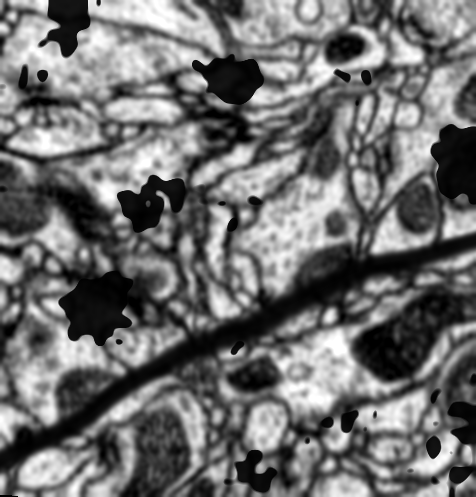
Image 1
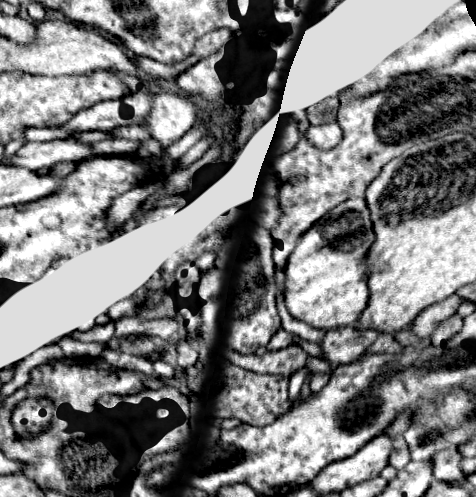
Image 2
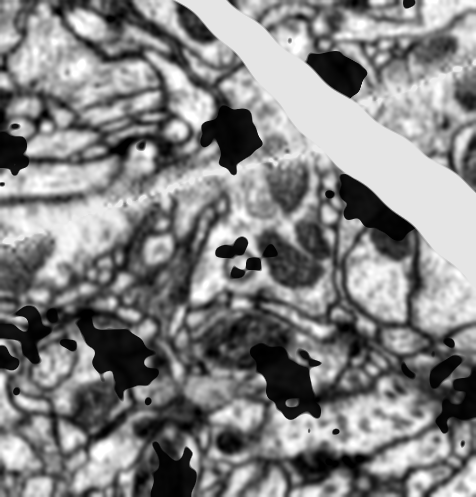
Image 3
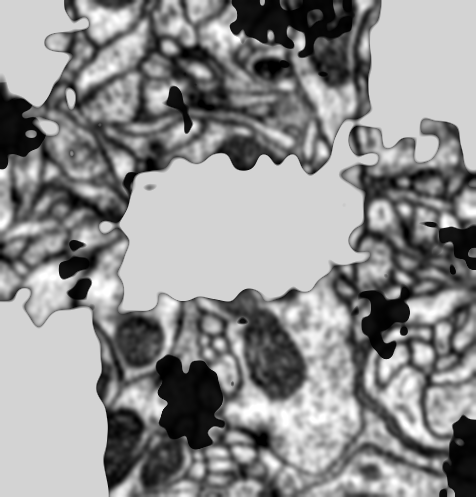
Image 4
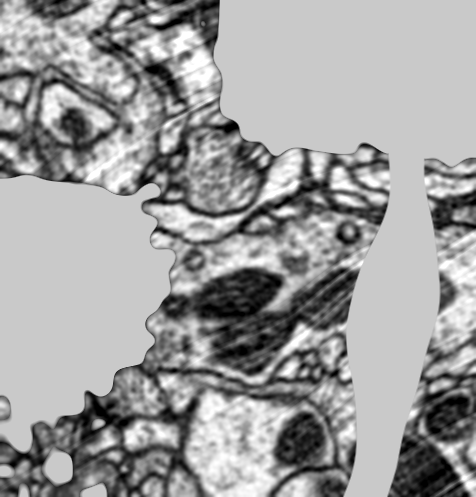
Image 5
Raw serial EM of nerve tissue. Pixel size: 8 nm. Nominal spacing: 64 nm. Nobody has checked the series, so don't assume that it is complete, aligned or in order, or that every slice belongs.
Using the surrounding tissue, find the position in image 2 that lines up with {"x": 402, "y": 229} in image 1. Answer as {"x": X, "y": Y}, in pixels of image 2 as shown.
{"x": 322, "y": 254}

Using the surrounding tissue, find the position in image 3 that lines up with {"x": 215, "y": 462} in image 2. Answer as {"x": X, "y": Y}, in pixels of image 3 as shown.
{"x": 254, "y": 437}

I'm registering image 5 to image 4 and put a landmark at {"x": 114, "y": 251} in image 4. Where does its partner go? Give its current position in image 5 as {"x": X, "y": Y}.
{"x": 191, "y": 462}

